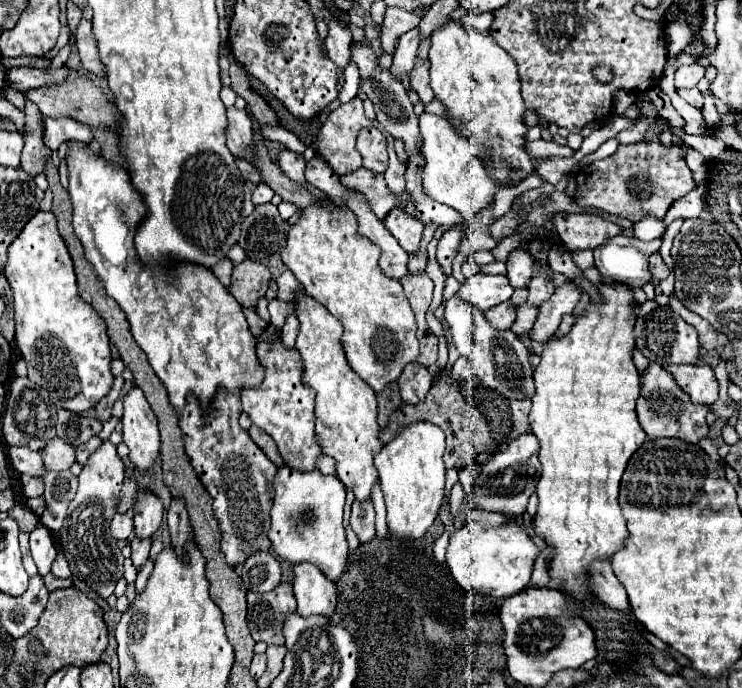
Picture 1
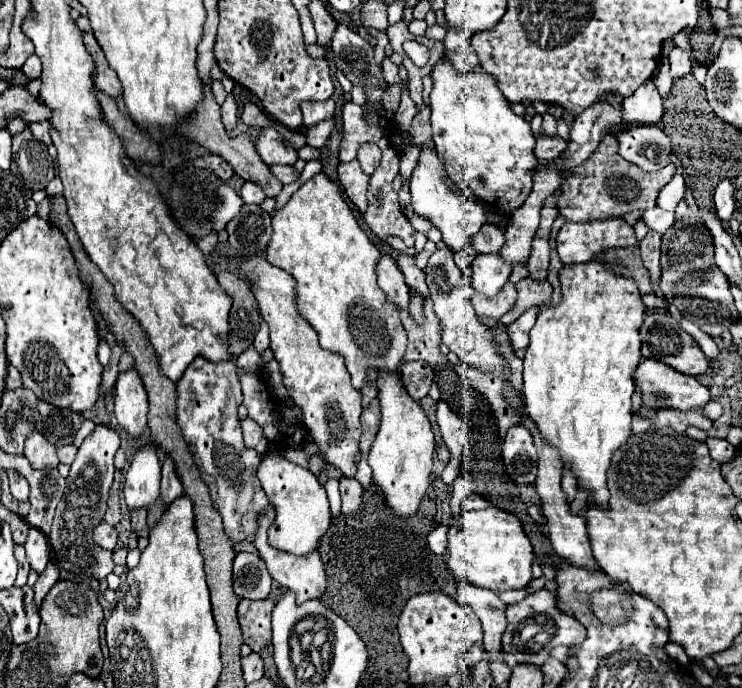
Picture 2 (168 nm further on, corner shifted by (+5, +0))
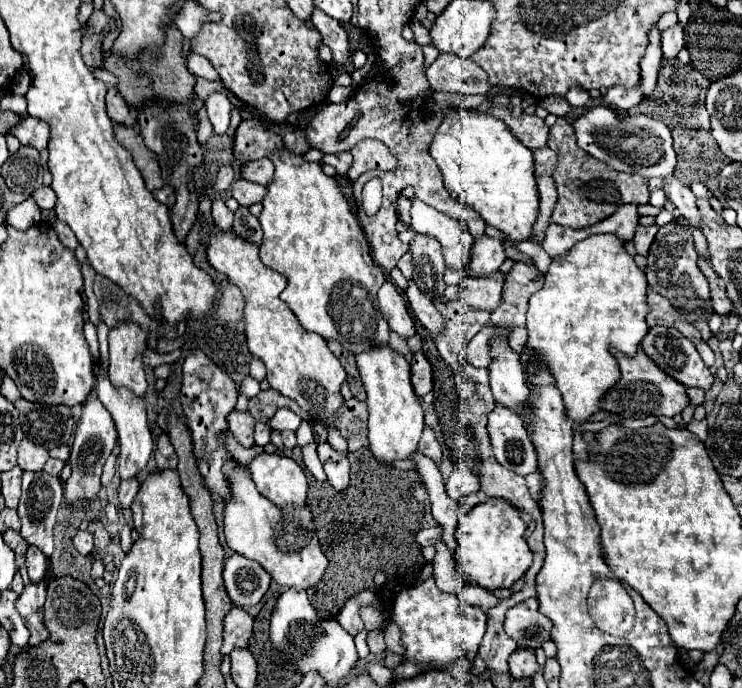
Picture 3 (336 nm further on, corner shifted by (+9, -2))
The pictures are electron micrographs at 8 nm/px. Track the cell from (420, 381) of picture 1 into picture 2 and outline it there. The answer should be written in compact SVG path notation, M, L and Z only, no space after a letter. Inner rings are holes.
M402 362L400 374L402 374L402 382L408 394L414 400L422 400L424 396L428 396L434 374L426 362Z

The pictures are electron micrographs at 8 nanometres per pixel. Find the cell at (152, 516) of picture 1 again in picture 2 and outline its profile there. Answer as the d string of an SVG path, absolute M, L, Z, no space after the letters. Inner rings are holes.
M142 446L130 460L124 478L124 500L130 510L150 506L160 494L160 460L156 446Z

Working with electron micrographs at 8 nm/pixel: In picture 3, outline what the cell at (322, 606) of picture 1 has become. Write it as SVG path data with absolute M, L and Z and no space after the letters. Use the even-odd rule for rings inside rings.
M226 462L224 472L232 480L232 498L224 506L224 532L228 546L256 562L284 588L308 590L318 584L326 570L326 556L320 550L308 508L278 508L262 494L258 494L250 472L238 462ZM286 546L286 548L280 548ZM298 546L298 548L296 548Z

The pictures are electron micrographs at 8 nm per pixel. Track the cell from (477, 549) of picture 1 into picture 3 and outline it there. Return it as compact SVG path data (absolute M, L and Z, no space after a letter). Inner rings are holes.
M490 498L488 502L470 508L470 512L458 522L458 548L454 554L456 566L482 588L512 588L512 584L520 580L532 564L532 552L526 544L524 532L526 524L518 510L502 498Z

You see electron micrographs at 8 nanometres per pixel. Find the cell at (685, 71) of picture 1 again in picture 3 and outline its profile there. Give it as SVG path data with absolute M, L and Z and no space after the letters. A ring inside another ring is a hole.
M678 24L662 32L662 52L668 60L676 60L682 48L684 48L684 32Z

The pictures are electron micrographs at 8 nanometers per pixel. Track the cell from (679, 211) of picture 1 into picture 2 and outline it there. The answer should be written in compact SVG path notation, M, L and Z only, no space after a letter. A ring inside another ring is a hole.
M678 168L678 172L674 174L674 178L660 190L660 194L658 194L658 206L662 210L670 210L672 212L678 206L678 202L682 200L684 192L686 192L686 186L684 186L684 180L682 180L682 172L684 170Z

